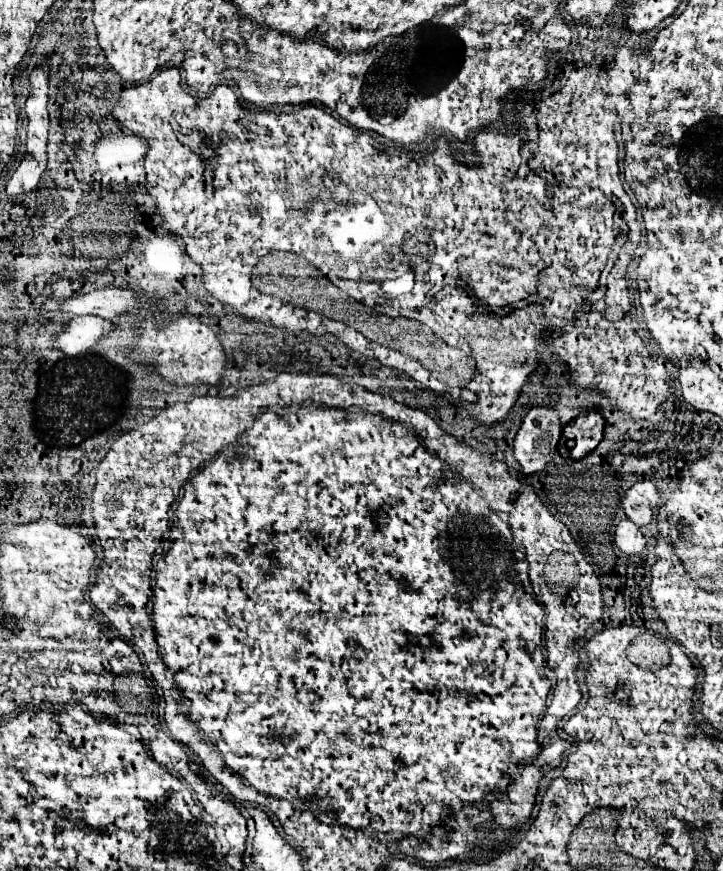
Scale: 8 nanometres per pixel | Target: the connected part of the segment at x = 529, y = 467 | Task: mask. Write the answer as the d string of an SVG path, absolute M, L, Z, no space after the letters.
M536 406L526 414L514 438L514 458L522 466L524 476L538 474L552 462L560 436L562 426L558 410Z

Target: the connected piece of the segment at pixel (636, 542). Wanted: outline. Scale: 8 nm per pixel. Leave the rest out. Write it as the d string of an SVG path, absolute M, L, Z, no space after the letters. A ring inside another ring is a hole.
M622 520L616 528L616 536L614 536L614 544L628 556L634 556L634 554L640 554L646 546L646 540L640 532L640 528L630 522L630 520Z

